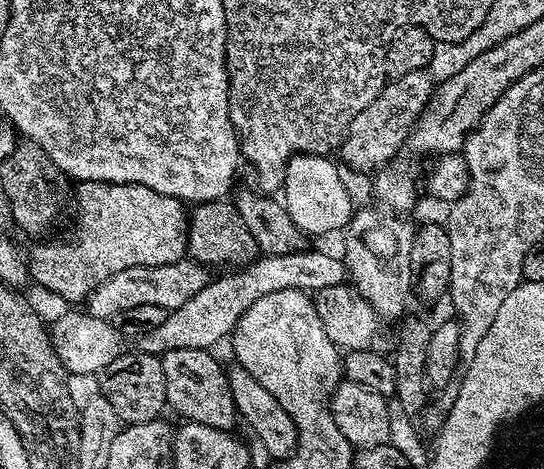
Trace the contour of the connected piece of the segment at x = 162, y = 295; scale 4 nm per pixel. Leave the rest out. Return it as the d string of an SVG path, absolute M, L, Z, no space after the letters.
M190 257L178 259L176 263L169 265L121 269L121 273L111 277L107 283L102 283L93 292L90 299L86 300L85 307L93 317L105 320L122 316L129 309L137 309L137 305L161 305L170 313L185 305L185 301L189 301L193 293L201 293L208 282L208 268Z

